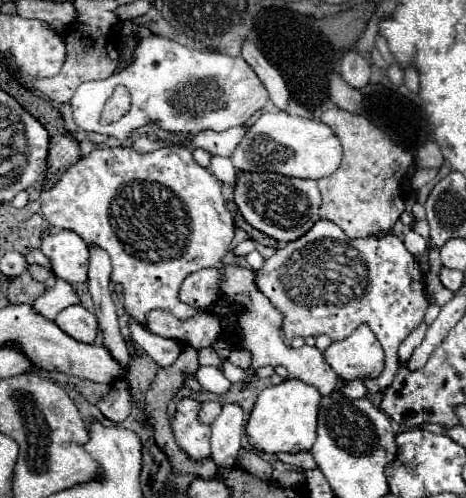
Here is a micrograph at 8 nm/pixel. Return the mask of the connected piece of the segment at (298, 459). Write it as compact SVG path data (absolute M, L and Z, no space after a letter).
M301 451L301 453L279 453L277 459L287 463L287 465L295 465L299 469L313 469L313 467L317 467L313 457L307 451Z

